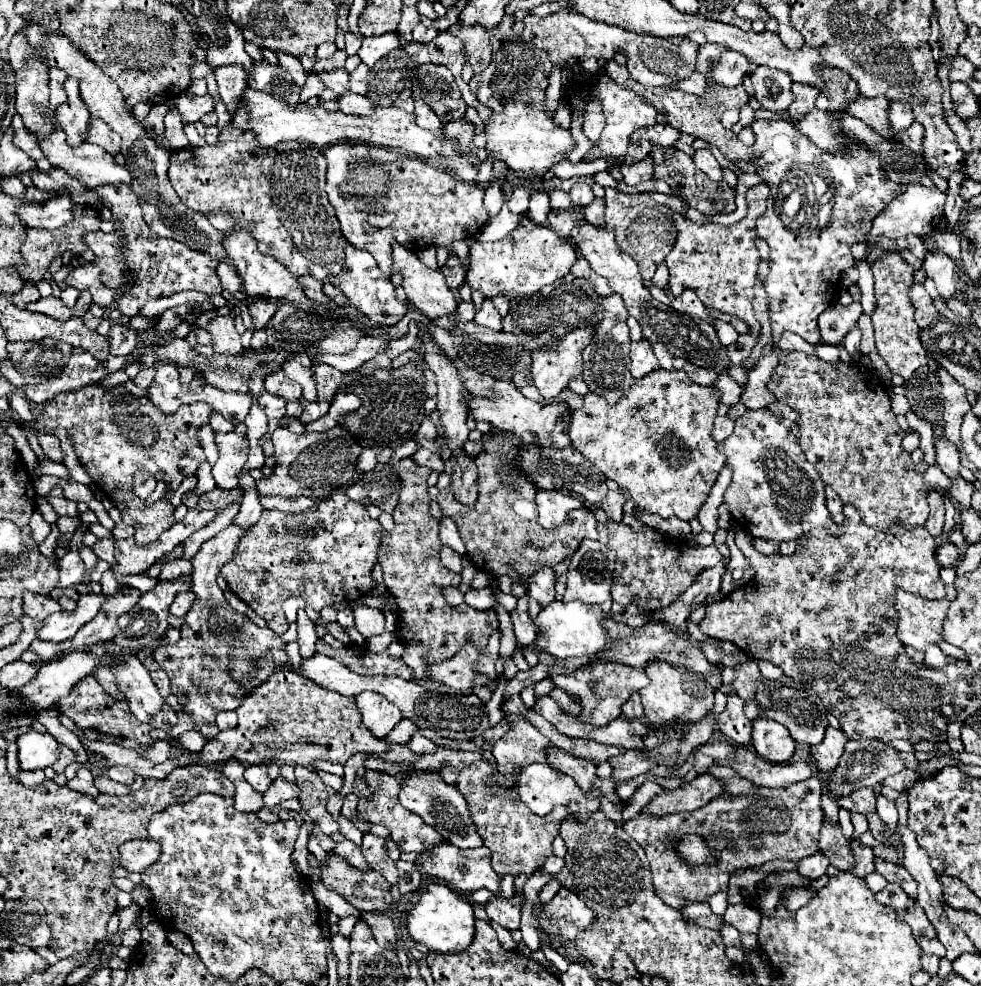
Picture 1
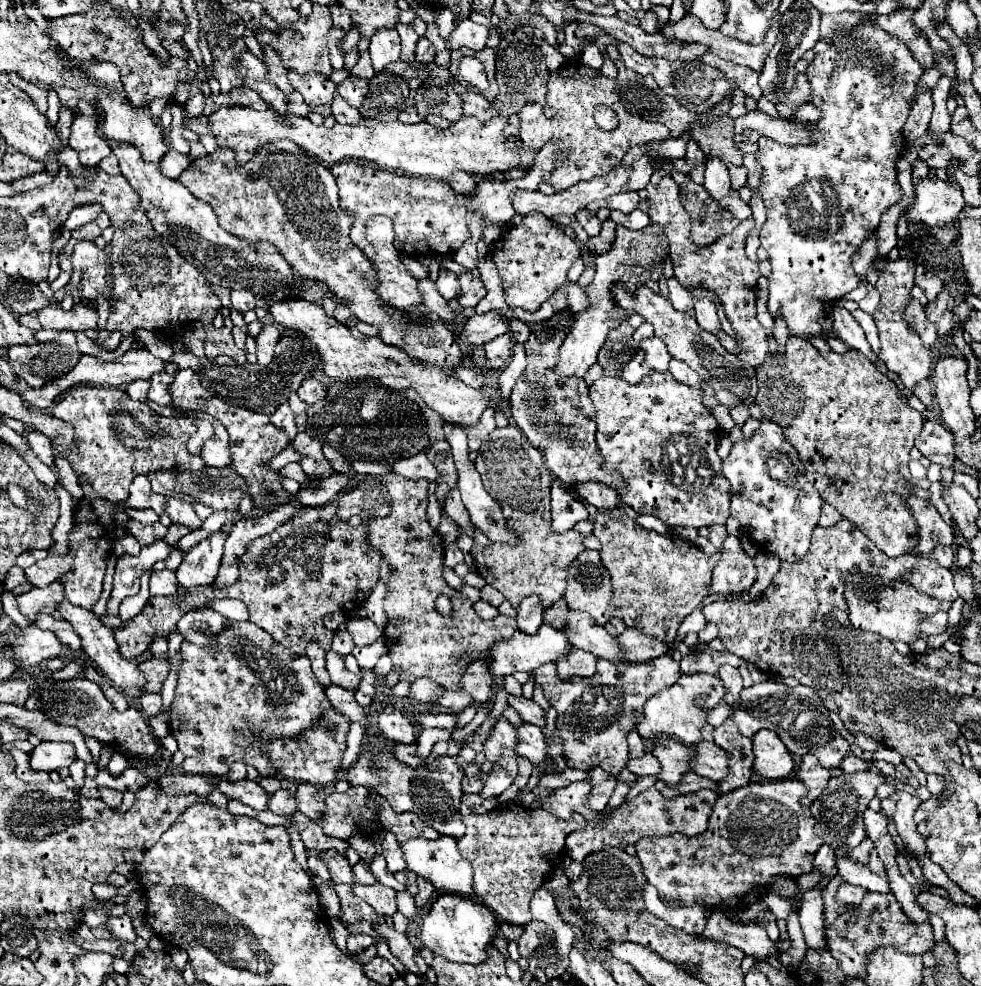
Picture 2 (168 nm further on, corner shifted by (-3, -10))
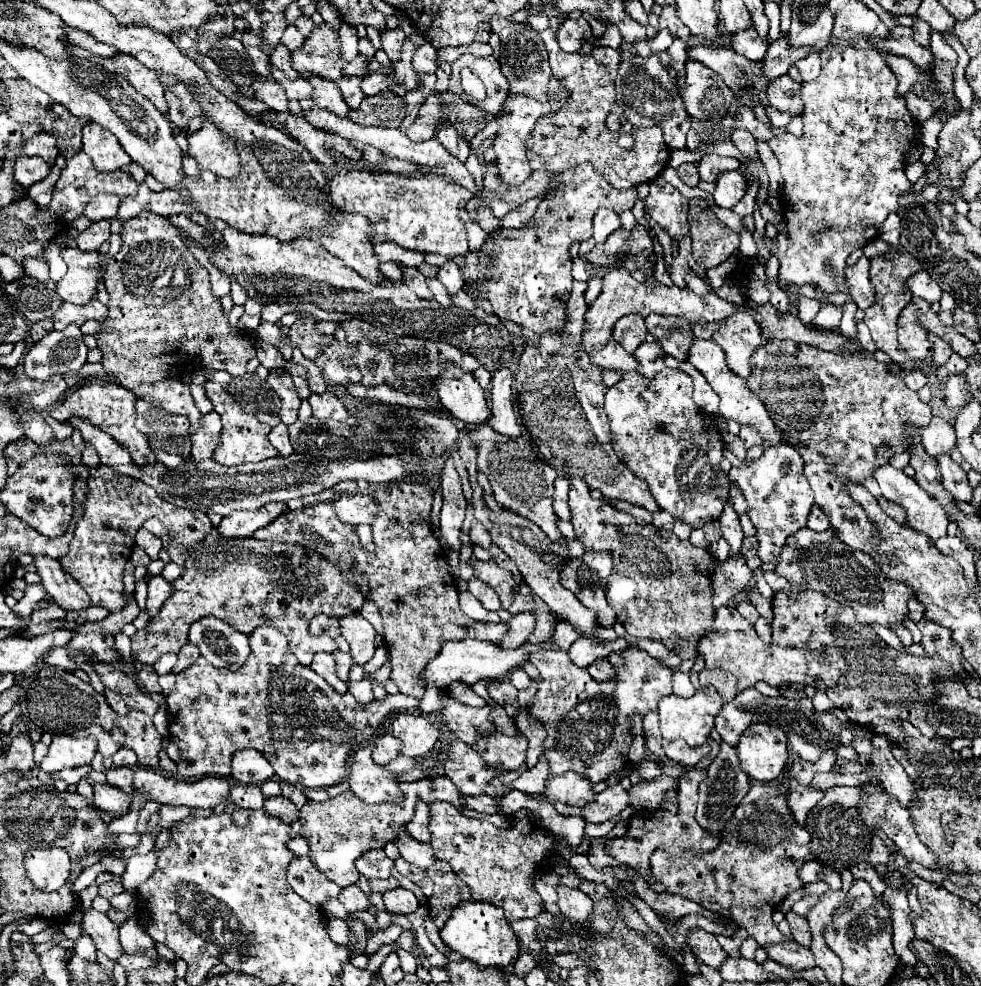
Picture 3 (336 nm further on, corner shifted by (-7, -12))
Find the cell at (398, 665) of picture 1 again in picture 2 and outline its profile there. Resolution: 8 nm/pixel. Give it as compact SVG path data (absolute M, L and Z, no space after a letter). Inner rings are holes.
M328 652L326 654L326 668L328 668L328 674L330 674L332 684L338 684L338 686L348 688L348 690L356 690L358 678L356 678L356 674L352 674L350 670L346 670L344 660L342 660L340 654Z

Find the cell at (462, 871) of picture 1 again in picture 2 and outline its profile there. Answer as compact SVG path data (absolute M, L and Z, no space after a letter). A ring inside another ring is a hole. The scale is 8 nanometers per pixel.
M440 836L438 840L426 840L426 838L412 838L402 844L402 854L406 860L408 870L416 872L418 876L428 878L436 890L440 892L452 892L458 896L474 896L472 890L472 868L466 858L456 848L456 840L452 836Z

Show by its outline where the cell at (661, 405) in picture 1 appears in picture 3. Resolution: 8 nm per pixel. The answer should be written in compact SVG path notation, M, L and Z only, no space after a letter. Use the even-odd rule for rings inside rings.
M664 368L654 378L630 372L608 388L604 410L610 420L614 452L650 486L662 510L692 528L702 528L722 514L730 492L728 474L720 468L724 444L714 420L692 400L688 374L672 368Z

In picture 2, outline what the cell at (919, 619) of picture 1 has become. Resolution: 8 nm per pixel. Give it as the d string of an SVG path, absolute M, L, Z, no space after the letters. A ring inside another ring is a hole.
M852 572L844 578L846 586L846 604L850 612L850 622L858 630L870 630L876 632L888 640L902 640L910 644L918 638L916 620L922 620L924 616L930 616L938 610L950 610L950 602L936 600L932 596L926 596L918 592L910 582L892 582L888 586L882 586L882 580L872 574L860 574Z

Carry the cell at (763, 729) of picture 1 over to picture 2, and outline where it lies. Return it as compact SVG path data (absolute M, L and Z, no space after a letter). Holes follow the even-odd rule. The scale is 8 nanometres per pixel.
M770 730L756 732L752 736L754 750L754 772L764 780L782 780L794 772L794 760L778 734Z

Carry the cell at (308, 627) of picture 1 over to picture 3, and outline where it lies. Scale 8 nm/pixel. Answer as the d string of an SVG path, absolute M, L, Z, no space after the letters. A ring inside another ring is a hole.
M318 652L314 654L314 660L310 664L310 668L320 674L338 694L344 694L348 690L348 686L344 682L340 682L340 678L336 676L336 668L334 668L334 658L332 654L326 654L326 652Z

